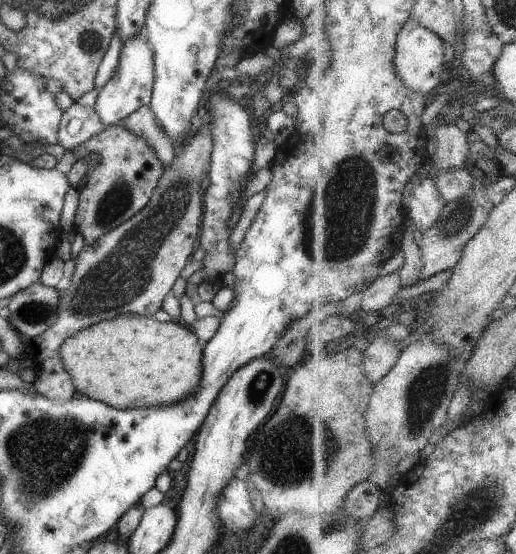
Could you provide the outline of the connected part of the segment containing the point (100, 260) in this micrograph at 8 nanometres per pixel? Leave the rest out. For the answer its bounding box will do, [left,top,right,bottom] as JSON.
[24,123,212,400]

